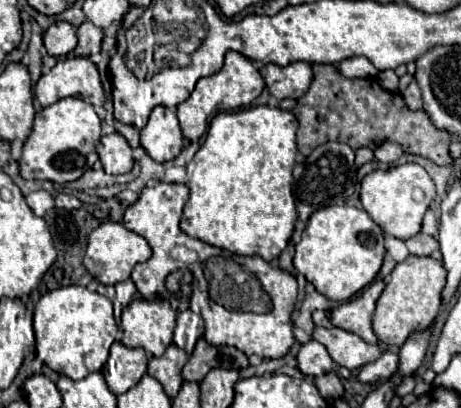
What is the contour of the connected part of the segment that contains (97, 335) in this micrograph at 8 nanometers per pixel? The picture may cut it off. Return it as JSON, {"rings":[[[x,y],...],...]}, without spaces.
{"rings":[[[59,287],[39,299],[33,312],[36,356],[59,375],[83,379],[93,371],[101,371],[109,357],[109,347],[115,341],[117,323],[113,303],[87,287]]]}

